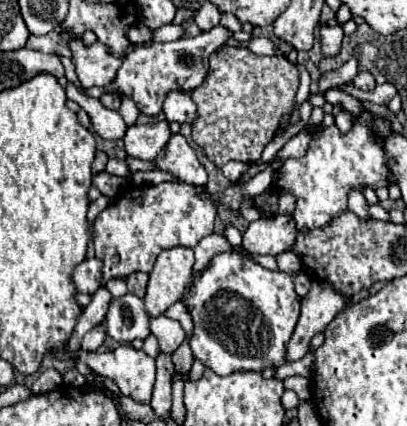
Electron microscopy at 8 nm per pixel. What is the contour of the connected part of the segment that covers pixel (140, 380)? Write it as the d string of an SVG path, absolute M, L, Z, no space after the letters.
M121 344L113 352L97 354L97 352L87 352L87 350L75 350L73 352L73 350L67 350L67 346L59 346L59 348L47 350L47 354L57 356L59 360L81 360L95 374L109 378L113 384L117 384L121 394L125 394L137 402L151 402L151 394L153 394L153 386L155 386L155 360L151 356L143 354L143 350L133 350L129 344Z

